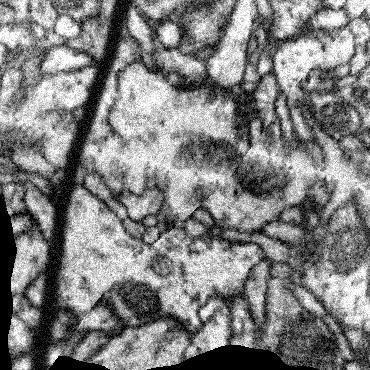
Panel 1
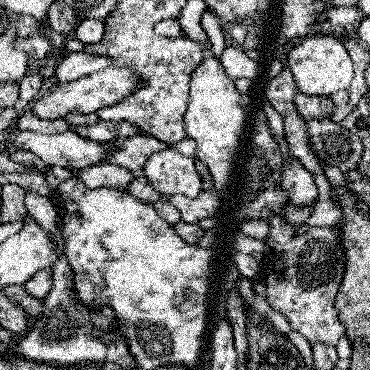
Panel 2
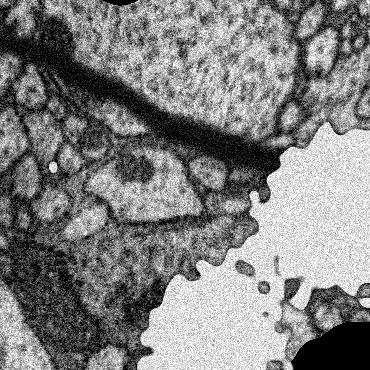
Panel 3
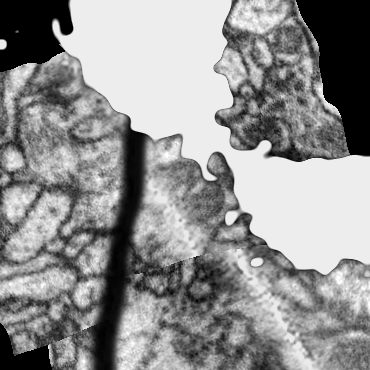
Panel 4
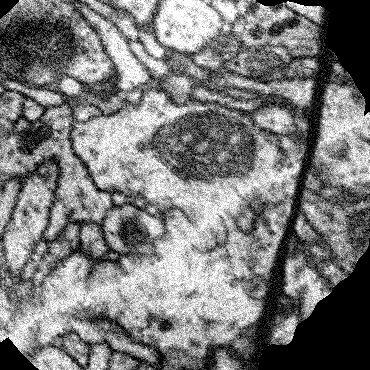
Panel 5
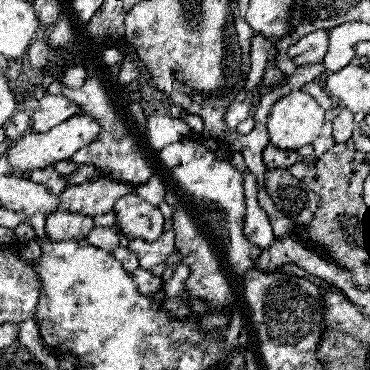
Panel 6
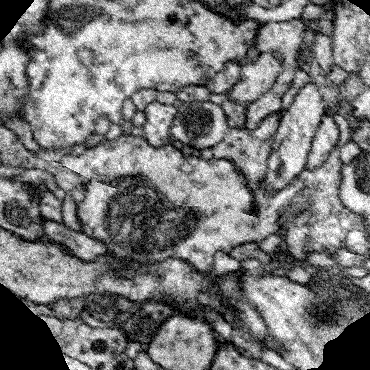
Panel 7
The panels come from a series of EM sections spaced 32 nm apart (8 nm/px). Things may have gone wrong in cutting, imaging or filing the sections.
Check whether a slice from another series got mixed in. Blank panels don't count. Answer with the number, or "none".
3

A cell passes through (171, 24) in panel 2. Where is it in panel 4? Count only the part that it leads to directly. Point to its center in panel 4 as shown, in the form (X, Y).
(93, 128)

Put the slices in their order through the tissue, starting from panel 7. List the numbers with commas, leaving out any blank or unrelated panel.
7, 5, 1, 2, 4, 6

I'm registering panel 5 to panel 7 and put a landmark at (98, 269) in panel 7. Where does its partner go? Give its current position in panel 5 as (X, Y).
(268, 101)

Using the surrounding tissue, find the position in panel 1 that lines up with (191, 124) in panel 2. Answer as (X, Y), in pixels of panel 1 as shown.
(118, 119)

